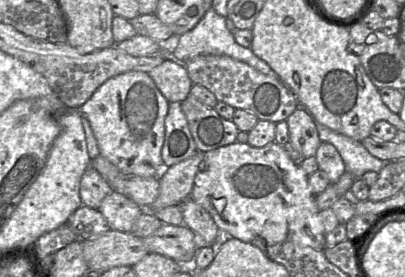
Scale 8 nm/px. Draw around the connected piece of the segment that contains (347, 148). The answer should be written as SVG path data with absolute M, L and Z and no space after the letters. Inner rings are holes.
M317 121L316 126L321 142L328 142L338 150L345 164L345 171L354 179L360 179L368 171L379 173L386 165L387 162L371 155L360 141L335 132Z

